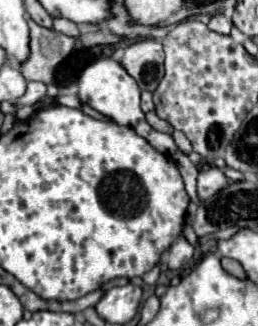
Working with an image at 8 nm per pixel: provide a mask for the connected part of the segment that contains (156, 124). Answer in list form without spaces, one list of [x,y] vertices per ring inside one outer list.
[[[147,112],[145,114],[145,120],[151,124],[151,128],[153,130],[157,130],[157,132],[167,132],[167,134],[171,134],[173,132],[173,128],[169,126],[169,122],[165,122],[165,120],[161,120],[155,112]]]

